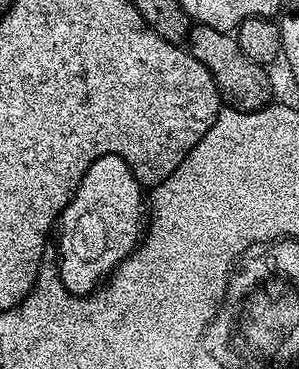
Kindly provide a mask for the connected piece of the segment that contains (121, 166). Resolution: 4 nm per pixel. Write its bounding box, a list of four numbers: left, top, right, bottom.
[58,157,146,295]

